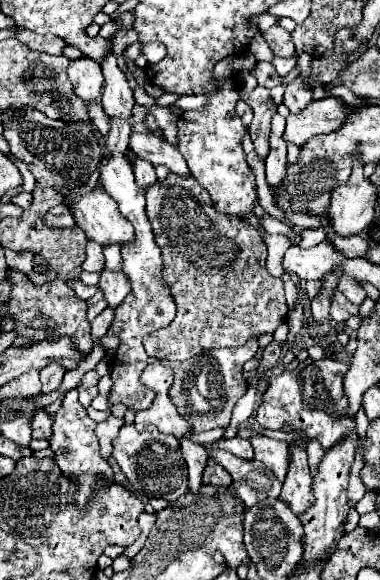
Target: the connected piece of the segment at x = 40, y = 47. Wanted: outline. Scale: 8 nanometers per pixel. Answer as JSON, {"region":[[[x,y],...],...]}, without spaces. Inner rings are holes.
{"region":[[[18,30],[16,38],[24,44],[28,44],[32,50],[38,50],[38,52],[46,52],[46,54],[60,54],[66,46],[64,40],[60,38],[52,38],[52,36],[40,36],[40,34],[34,34],[30,30]]]}

